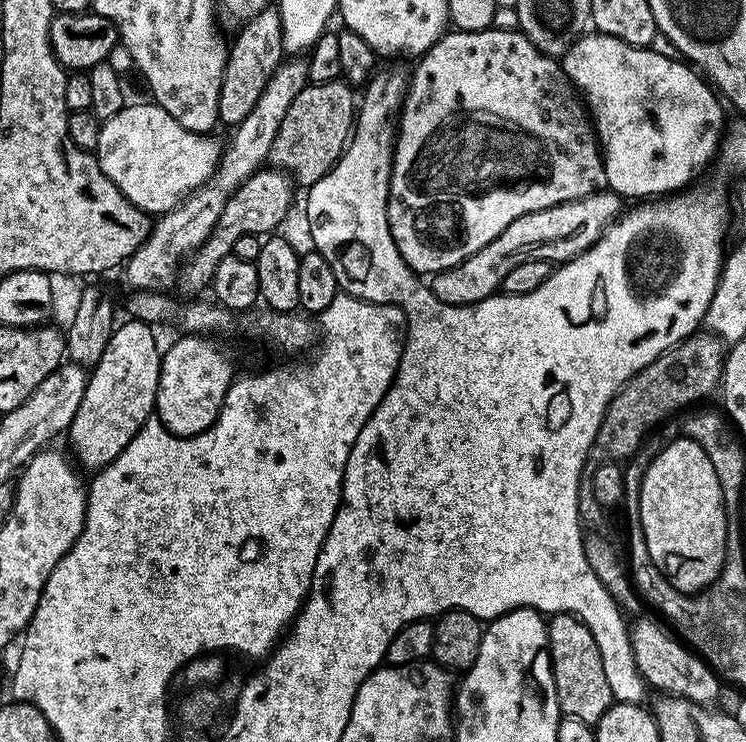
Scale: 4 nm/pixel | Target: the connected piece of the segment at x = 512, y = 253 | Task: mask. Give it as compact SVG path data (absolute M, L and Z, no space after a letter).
M601 190L584 196L581 200L571 200L550 206L546 210L534 210L514 218L498 238L494 238L482 250L463 260L458 266L431 277L430 287L433 294L447 304L473 304L487 296L501 291L504 279L510 270L531 260L563 262L573 260L582 254L605 232L608 225L621 215L622 198L617 192Z

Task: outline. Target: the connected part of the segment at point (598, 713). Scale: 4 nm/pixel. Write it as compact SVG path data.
M557 612L547 621L548 653L552 659L552 673L558 706L564 716L578 718L578 722L595 725L614 703L606 674L602 671L602 654L594 634L585 626L579 616L571 612Z

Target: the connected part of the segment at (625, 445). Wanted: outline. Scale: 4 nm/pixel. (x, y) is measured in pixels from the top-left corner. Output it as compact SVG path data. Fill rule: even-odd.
M697 330L669 352L664 352L650 366L638 370L620 387L600 423L598 434L588 451L587 467L624 462L633 457L644 444L645 437L679 408L691 409L712 391L721 387L724 378L725 341L707 330Z

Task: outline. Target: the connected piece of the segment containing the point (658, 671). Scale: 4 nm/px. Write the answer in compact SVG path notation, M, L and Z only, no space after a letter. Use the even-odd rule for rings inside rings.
M643 616L636 618L641 618L641 620L633 619L631 621L630 631L632 633L634 662L638 662L638 670L643 674L646 683L655 691L657 688L657 693L660 694L681 696L695 704L715 705L717 703L715 700L720 696L722 681L713 672L712 667L705 664L703 659L693 652L687 644L677 639L659 619L656 621L651 620L648 616Z

